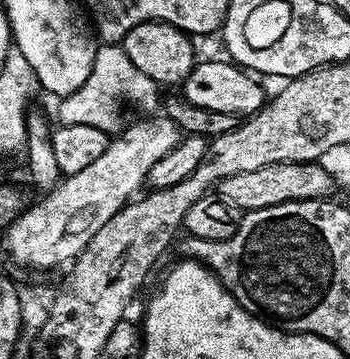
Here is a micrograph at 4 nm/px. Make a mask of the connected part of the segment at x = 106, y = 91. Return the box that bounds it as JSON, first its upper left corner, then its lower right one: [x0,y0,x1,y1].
[60,43,162,134]

